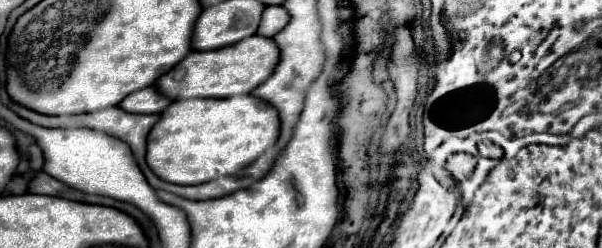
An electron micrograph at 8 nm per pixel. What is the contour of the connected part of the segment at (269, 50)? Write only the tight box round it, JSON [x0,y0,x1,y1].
[155,34,279,100]

